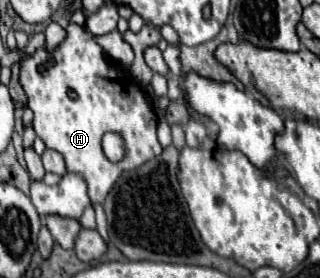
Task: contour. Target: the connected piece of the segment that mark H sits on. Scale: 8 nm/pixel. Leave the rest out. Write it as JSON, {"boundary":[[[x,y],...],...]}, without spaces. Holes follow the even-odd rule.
{"boundary":[[[70,23],[66,31],[68,37],[56,53],[38,49],[22,61],[20,81],[26,91],[26,105],[34,111],[36,135],[46,143],[46,147],[64,155],[68,171],[84,175],[92,203],[104,203],[122,171],[130,171],[162,153],[156,139],[156,113],[150,97],[142,91],[134,77],[124,73],[118,63],[108,63],[104,49],[88,31],[74,23]],[[50,57],[56,59],[56,65],[46,73],[38,73],[36,67]],[[66,89],[74,89],[78,99],[70,99]],[[108,131],[124,137],[126,153],[118,163],[112,163],[102,149],[102,135]]]}

